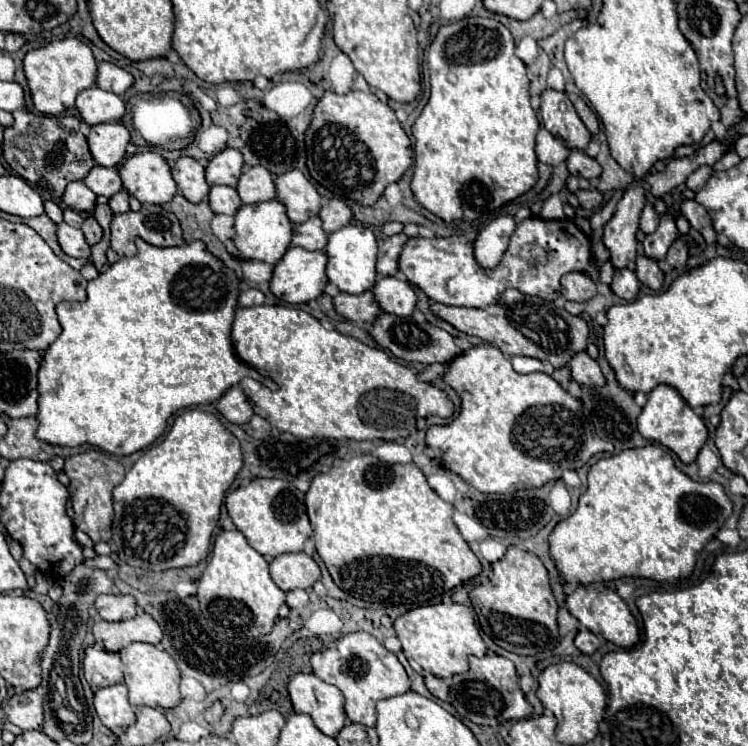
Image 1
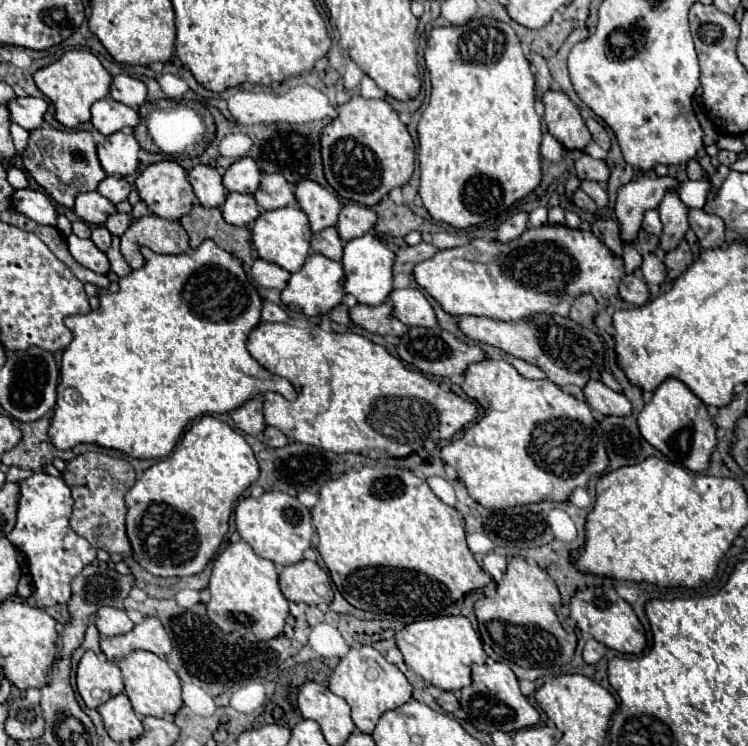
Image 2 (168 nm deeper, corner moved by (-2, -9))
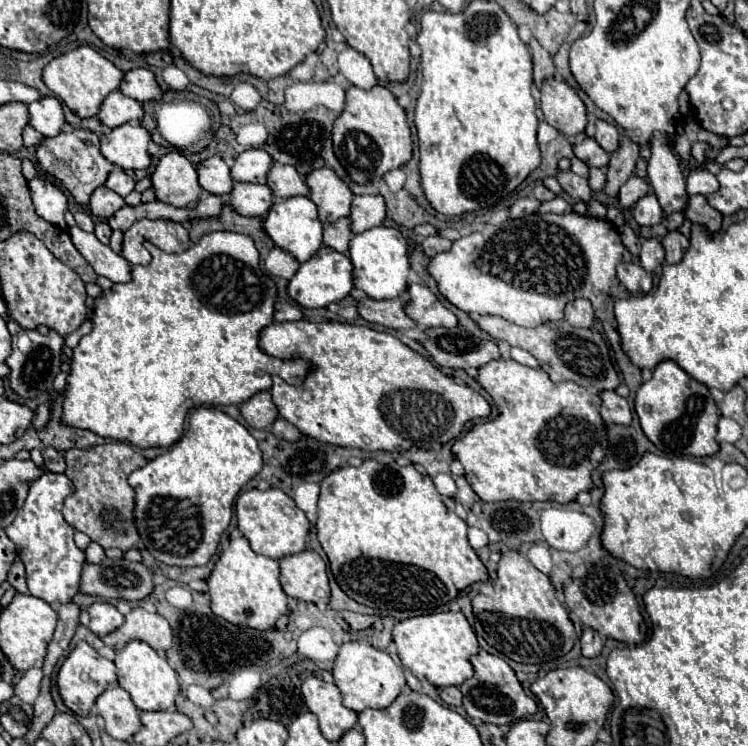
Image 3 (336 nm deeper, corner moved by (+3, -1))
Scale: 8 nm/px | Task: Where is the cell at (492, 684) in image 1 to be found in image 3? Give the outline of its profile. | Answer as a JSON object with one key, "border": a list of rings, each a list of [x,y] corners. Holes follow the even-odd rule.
{"border":[[[479,646],[477,655],[471,657],[471,665],[475,669],[475,675],[459,687],[463,693],[463,707],[471,719],[481,719],[483,723],[495,723],[501,727],[501,725],[509,725],[517,719],[535,715],[535,711],[537,711],[535,699],[525,695],[513,669],[505,663],[501,656],[491,655]]]}

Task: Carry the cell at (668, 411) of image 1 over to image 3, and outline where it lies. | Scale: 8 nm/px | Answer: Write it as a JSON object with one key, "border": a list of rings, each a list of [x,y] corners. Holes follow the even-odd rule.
{"border":[[[661,361],[653,369],[653,377],[637,391],[635,411],[647,439],[667,455],[709,457],[719,449],[715,441],[719,421],[715,401],[711,399],[709,389],[691,379],[675,361]]]}

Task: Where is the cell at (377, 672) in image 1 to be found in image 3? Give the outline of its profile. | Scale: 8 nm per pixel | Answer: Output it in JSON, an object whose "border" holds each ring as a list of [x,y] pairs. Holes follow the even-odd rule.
{"border":[[[343,643],[333,667],[333,679],[339,691],[343,693],[343,705],[355,713],[363,709],[385,709],[389,707],[397,695],[405,689],[403,669],[381,649],[371,647],[369,643]]]}

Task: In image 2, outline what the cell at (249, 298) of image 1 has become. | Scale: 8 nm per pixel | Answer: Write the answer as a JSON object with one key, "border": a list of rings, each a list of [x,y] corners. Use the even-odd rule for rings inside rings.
{"border":[[[264,301],[264,307],[262,307],[262,321],[278,321],[278,323],[286,323],[286,321],[288,321],[288,315],[286,315],[284,309],[280,309],[276,303]]]}

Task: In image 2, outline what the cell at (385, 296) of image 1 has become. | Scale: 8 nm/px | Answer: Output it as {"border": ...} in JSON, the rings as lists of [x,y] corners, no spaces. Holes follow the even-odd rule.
{"border":[[[394,289],[390,295],[394,317],[408,327],[434,327],[436,315],[420,289]]]}

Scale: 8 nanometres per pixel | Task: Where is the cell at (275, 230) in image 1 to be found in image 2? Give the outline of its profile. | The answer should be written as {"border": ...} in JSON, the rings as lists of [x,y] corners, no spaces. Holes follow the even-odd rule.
{"border":[[[288,205],[282,209],[274,209],[274,211],[262,211],[252,227],[252,241],[254,241],[258,255],[266,261],[278,263],[290,273],[300,271],[306,257],[310,255],[310,239],[312,239],[312,231],[310,231],[308,217],[296,205],[294,207]]]}

